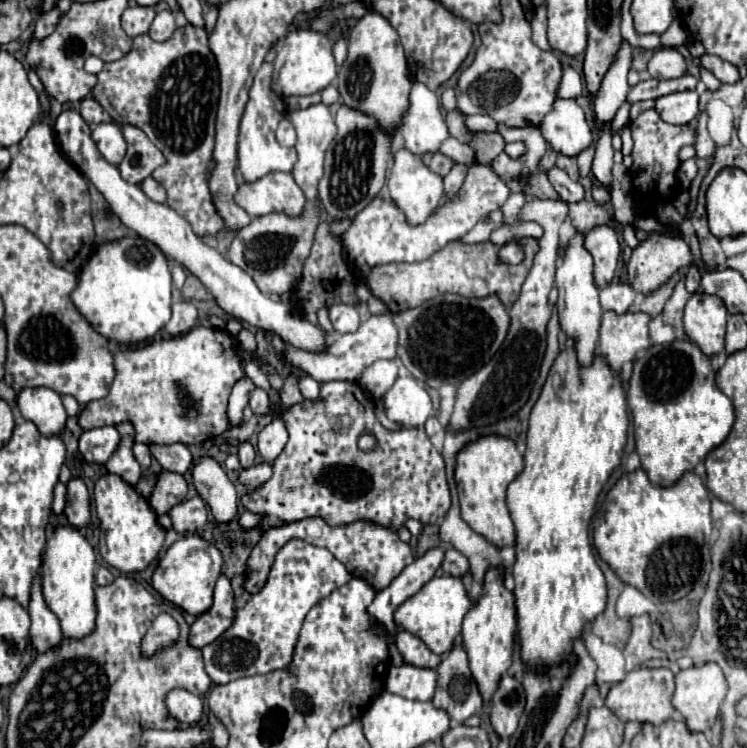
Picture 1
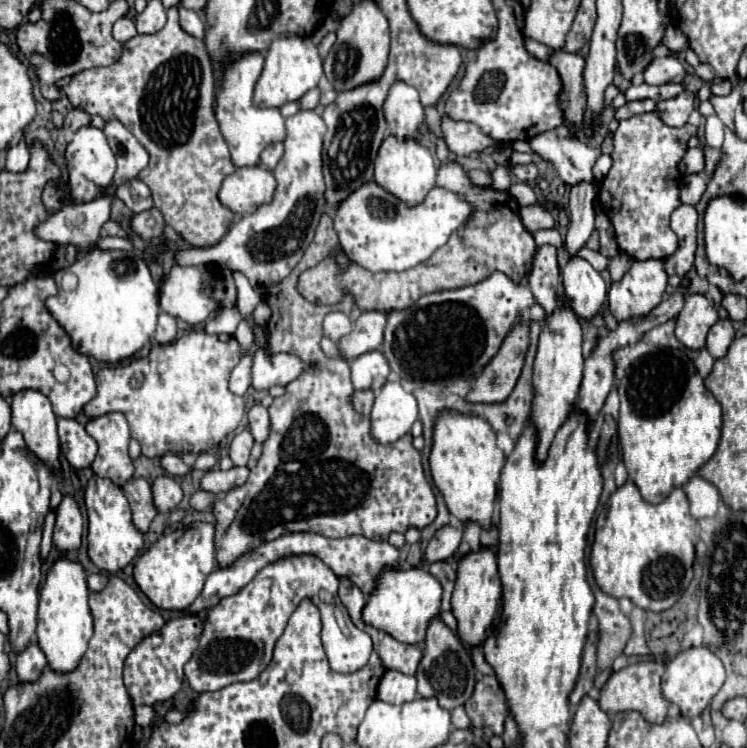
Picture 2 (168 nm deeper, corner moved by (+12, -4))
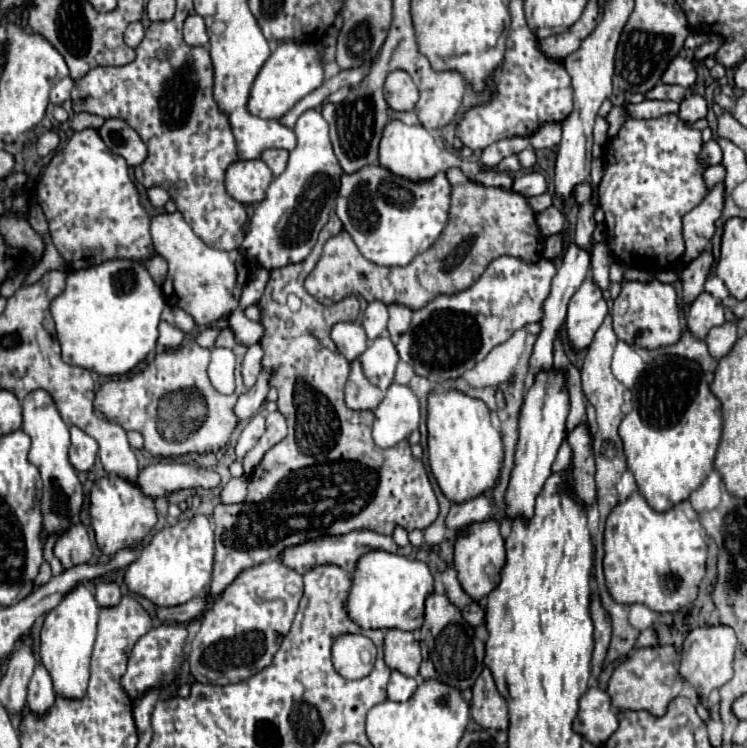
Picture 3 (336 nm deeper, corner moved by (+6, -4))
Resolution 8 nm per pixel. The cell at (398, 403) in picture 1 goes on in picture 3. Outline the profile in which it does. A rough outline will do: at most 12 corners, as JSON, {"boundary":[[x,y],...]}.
{"boundary":[[392,384],[374,410],[374,442],[390,448],[420,422],[418,398]]}

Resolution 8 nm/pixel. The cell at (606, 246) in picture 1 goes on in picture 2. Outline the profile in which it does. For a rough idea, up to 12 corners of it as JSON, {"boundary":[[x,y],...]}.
{"boundary":[[570,258],[564,294],[582,318],[606,302],[606,282],[590,262]]}

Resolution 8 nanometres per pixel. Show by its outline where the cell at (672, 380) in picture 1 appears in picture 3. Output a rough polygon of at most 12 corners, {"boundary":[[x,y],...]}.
{"boundary":[[646,366],[620,424],[656,512],[712,472],[722,410],[700,366]]}

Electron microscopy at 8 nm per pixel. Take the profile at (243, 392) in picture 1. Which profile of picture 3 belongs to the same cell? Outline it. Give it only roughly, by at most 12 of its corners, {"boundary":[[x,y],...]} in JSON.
{"boundary":[[260,344],[248,348],[242,360],[242,378],[248,388],[262,372]]}

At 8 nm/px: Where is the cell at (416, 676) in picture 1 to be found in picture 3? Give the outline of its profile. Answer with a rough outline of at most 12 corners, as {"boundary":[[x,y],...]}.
{"boundary":[[400,672],[388,680],[388,698],[406,702],[418,684]]}

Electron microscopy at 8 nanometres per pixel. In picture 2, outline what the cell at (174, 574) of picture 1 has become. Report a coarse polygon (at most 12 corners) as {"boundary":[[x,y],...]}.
{"boundary":[[214,524],[160,536],[134,580],[162,610],[188,610],[214,570]]}

